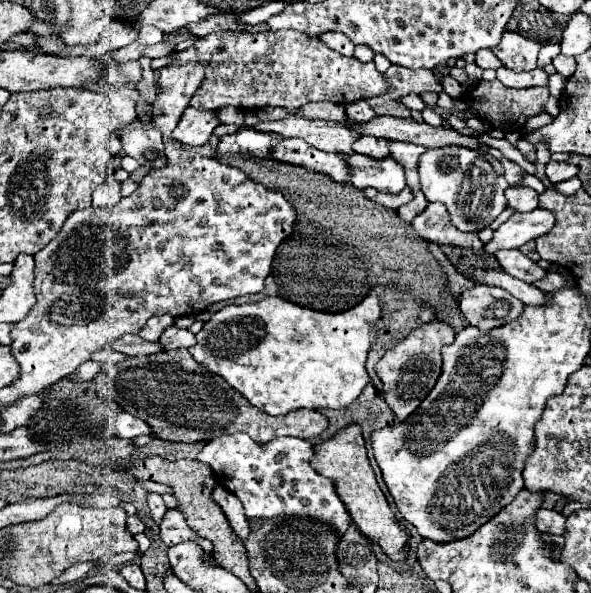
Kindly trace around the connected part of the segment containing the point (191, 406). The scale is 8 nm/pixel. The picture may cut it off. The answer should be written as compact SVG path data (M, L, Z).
M186 348L162 350L150 356L128 358L118 364L118 372L114 372L112 380L114 380L114 390L110 398L118 402L126 412L146 420L158 438L164 438L170 442L206 442L234 432L246 432L258 444L266 444L280 436L300 436L304 440L314 440L330 426L328 418L318 410L294 410L286 416L270 416L262 412L260 408L252 406L238 390L234 390L222 376L206 372L198 362L194 362L194 358Z

